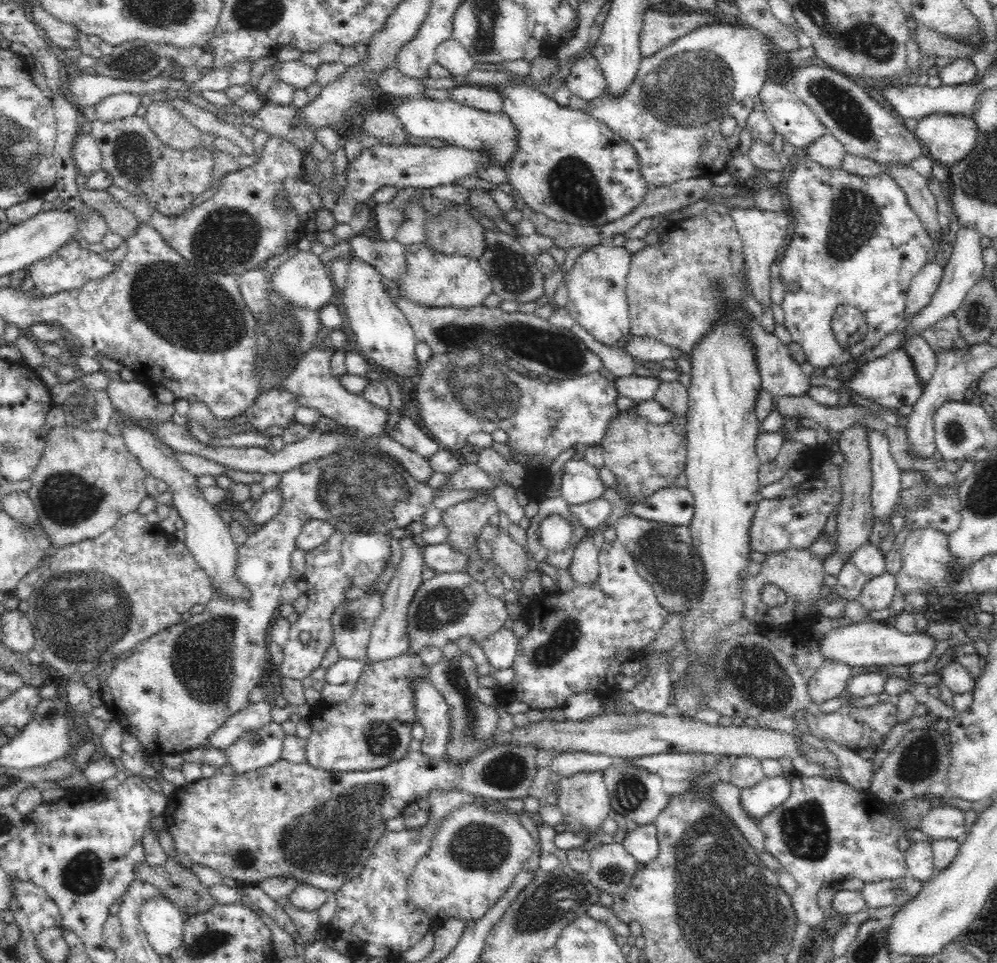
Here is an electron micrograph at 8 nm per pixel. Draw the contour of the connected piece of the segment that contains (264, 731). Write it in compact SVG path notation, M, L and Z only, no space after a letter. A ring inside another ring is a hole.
M274 721L264 728L248 732L240 736L232 746L228 746L228 757L234 770L246 772L265 767L282 759L282 746L286 734L282 723Z

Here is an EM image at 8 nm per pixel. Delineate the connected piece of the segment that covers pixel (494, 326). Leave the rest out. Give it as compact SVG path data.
M386 283L387 293L404 314L415 331L417 343L427 342L434 354L453 353L481 347L484 342L492 342L493 347L502 348L508 358L524 365L536 375L548 375L562 380L580 374L598 372L602 368L602 360L586 349L573 332L553 326L548 320L536 316L536 313L506 312L498 307L478 306L472 308L427 307L420 305L404 295L400 295L396 286Z

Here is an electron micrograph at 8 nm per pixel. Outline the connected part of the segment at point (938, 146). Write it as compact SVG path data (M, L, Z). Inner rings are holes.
M930 114L918 120L914 134L932 160L948 167L974 150L979 131L970 116Z

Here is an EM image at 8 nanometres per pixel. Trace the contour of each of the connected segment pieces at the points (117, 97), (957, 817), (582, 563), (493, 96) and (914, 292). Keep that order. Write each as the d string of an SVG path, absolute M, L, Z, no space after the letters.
M120 91L101 98L96 103L98 122L136 116L142 104L142 97L140 93Z
M956 806L937 807L923 818L925 820L919 830L932 837L932 841L941 839L961 841L967 835L965 811Z
M587 536L574 548L574 556L569 566L570 576L578 586L596 586L600 574L599 550Z
M472 84L460 88L454 87L451 98L488 114L503 112L500 95L491 86Z
M937 259L926 261L908 286L908 302L906 302L904 320L912 318L920 308L928 304L940 284L943 274L944 266Z

